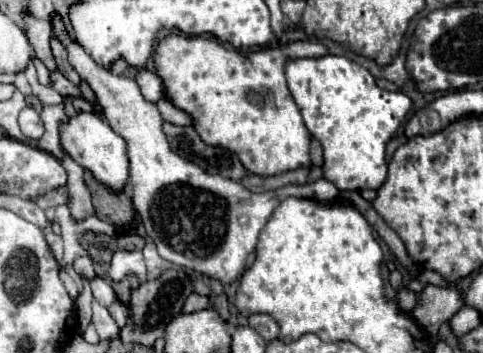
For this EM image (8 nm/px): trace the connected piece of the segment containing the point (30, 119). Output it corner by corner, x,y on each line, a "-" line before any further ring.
26,106
26,108
20,112
18,122
20,122
20,130
24,132
26,138
30,138
30,140
34,140
34,142
38,142
38,140
42,138
42,134
44,134
44,124
42,124
42,120
40,120
40,114
38,114
34,108

